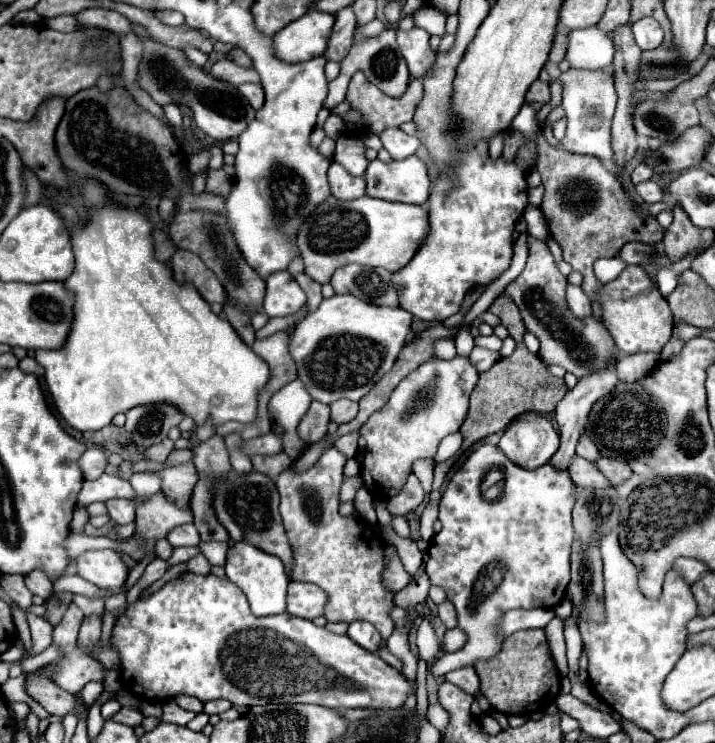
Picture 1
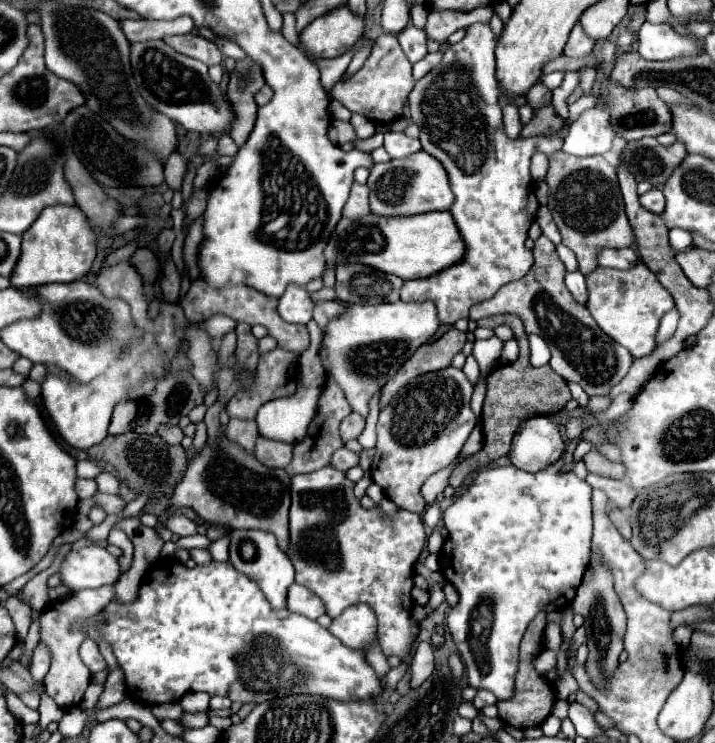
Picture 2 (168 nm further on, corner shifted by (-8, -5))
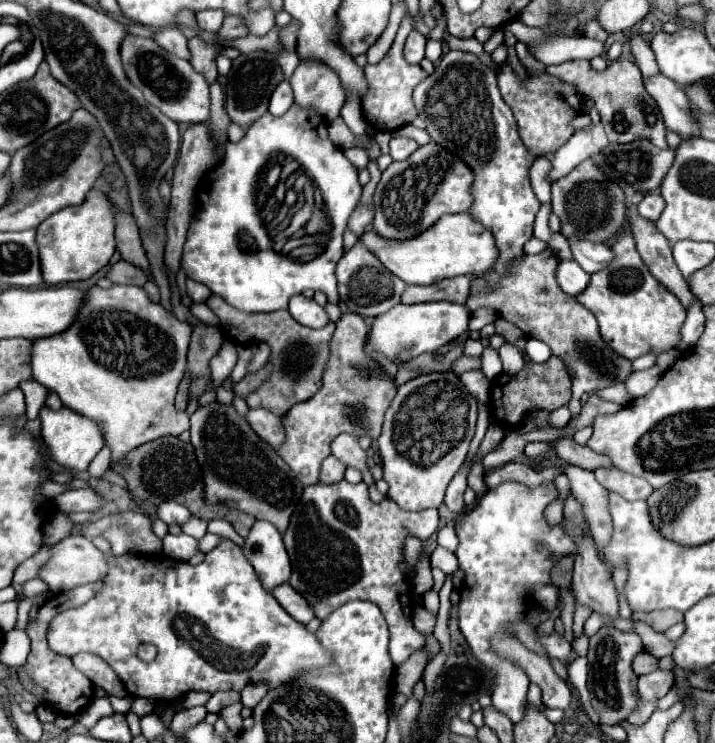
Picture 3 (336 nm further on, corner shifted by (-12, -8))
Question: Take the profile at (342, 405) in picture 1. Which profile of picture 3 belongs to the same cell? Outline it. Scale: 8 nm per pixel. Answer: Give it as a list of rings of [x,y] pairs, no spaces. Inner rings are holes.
[[[340,434],[330,444],[330,448],[332,448],[332,456],[334,458],[344,462],[348,468],[356,468],[358,472],[362,472],[362,480],[368,486],[374,484],[374,478],[372,478],[372,474],[368,470],[368,452],[360,448],[360,444],[358,444],[358,440],[354,436]]]

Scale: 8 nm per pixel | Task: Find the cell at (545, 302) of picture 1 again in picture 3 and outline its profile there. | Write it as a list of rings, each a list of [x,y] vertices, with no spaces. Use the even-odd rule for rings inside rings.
[[[546,248],[544,252],[534,256],[522,254],[508,266],[508,272],[496,284],[488,284],[480,278],[472,280],[466,306],[472,312],[482,306],[490,306],[502,318],[516,324],[528,338],[536,338],[548,344],[552,354],[564,360],[572,376],[572,398],[568,402],[568,408],[570,408],[570,418],[578,418],[582,412],[580,396],[584,392],[594,392],[624,382],[630,376],[632,362],[616,356],[616,352],[612,352],[604,344],[592,312],[588,312],[582,304],[578,304],[576,298],[570,298],[568,294],[560,292],[556,284],[556,264],[558,256],[554,254],[552,248]]]

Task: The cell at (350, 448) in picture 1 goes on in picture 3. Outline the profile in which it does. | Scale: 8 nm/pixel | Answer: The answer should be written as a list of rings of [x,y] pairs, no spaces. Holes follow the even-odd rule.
[[[328,456],[324,462],[322,462],[322,468],[320,468],[320,482],[322,484],[334,484],[334,482],[340,482],[344,478],[344,464],[340,464],[340,460],[336,460],[334,456]]]

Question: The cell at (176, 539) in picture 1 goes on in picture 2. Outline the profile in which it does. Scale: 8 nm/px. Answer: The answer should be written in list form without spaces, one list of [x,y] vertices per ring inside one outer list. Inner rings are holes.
[[[178,513],[178,515],[172,515],[168,521],[166,521],[168,529],[172,533],[176,533],[178,537],[188,537],[188,535],[194,535],[196,533],[196,523],[192,519],[188,519],[186,515]]]

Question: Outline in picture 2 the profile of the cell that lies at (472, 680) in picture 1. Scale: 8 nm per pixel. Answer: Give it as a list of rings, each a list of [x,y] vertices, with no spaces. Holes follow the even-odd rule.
[[[480,689],[478,693],[476,693],[476,697],[474,697],[474,707],[476,709],[482,709],[484,705],[494,705],[496,703],[496,697],[494,697],[494,693],[490,693],[490,691],[486,691],[486,689]]]

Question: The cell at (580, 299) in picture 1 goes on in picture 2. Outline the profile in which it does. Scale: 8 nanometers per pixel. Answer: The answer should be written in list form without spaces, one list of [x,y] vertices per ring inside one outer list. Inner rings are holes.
[[[580,271],[566,273],[566,287],[568,287],[572,297],[580,305],[586,305],[586,301],[588,301],[588,289],[586,289],[586,279],[584,279],[584,275]]]

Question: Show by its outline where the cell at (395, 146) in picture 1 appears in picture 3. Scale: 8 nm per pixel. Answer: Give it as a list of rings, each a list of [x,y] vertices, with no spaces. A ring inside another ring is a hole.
[[[392,138],[390,140],[392,160],[406,160],[416,148],[418,148],[418,144],[412,138]]]

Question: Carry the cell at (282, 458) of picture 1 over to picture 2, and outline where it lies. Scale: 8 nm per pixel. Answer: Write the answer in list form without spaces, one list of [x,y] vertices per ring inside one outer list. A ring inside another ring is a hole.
[[[260,437],[254,455],[266,467],[284,469],[292,461],[292,445],[284,445],[282,441],[268,441],[266,437]]]

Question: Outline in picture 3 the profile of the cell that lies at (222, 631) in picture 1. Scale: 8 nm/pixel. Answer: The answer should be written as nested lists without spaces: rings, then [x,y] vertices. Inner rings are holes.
[[[220,538],[220,544],[196,566],[166,556],[142,554],[110,554],[106,562],[108,568],[100,580],[102,588],[94,598],[52,618],[48,626],[48,646],[62,656],[74,656],[78,652],[100,656],[124,682],[128,694],[172,702],[190,690],[214,694],[218,690],[242,690],[250,682],[266,682],[268,688],[274,688],[290,680],[296,672],[332,664],[332,652],[280,608],[276,598],[260,584],[242,548],[230,538]]]

